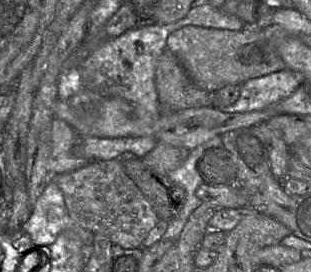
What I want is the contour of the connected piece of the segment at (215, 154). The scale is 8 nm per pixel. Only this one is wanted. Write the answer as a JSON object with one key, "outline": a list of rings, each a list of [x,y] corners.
{"outline":[[[224,147],[205,151],[198,161],[198,170],[209,185],[229,184],[232,180],[235,182],[235,166]]]}

